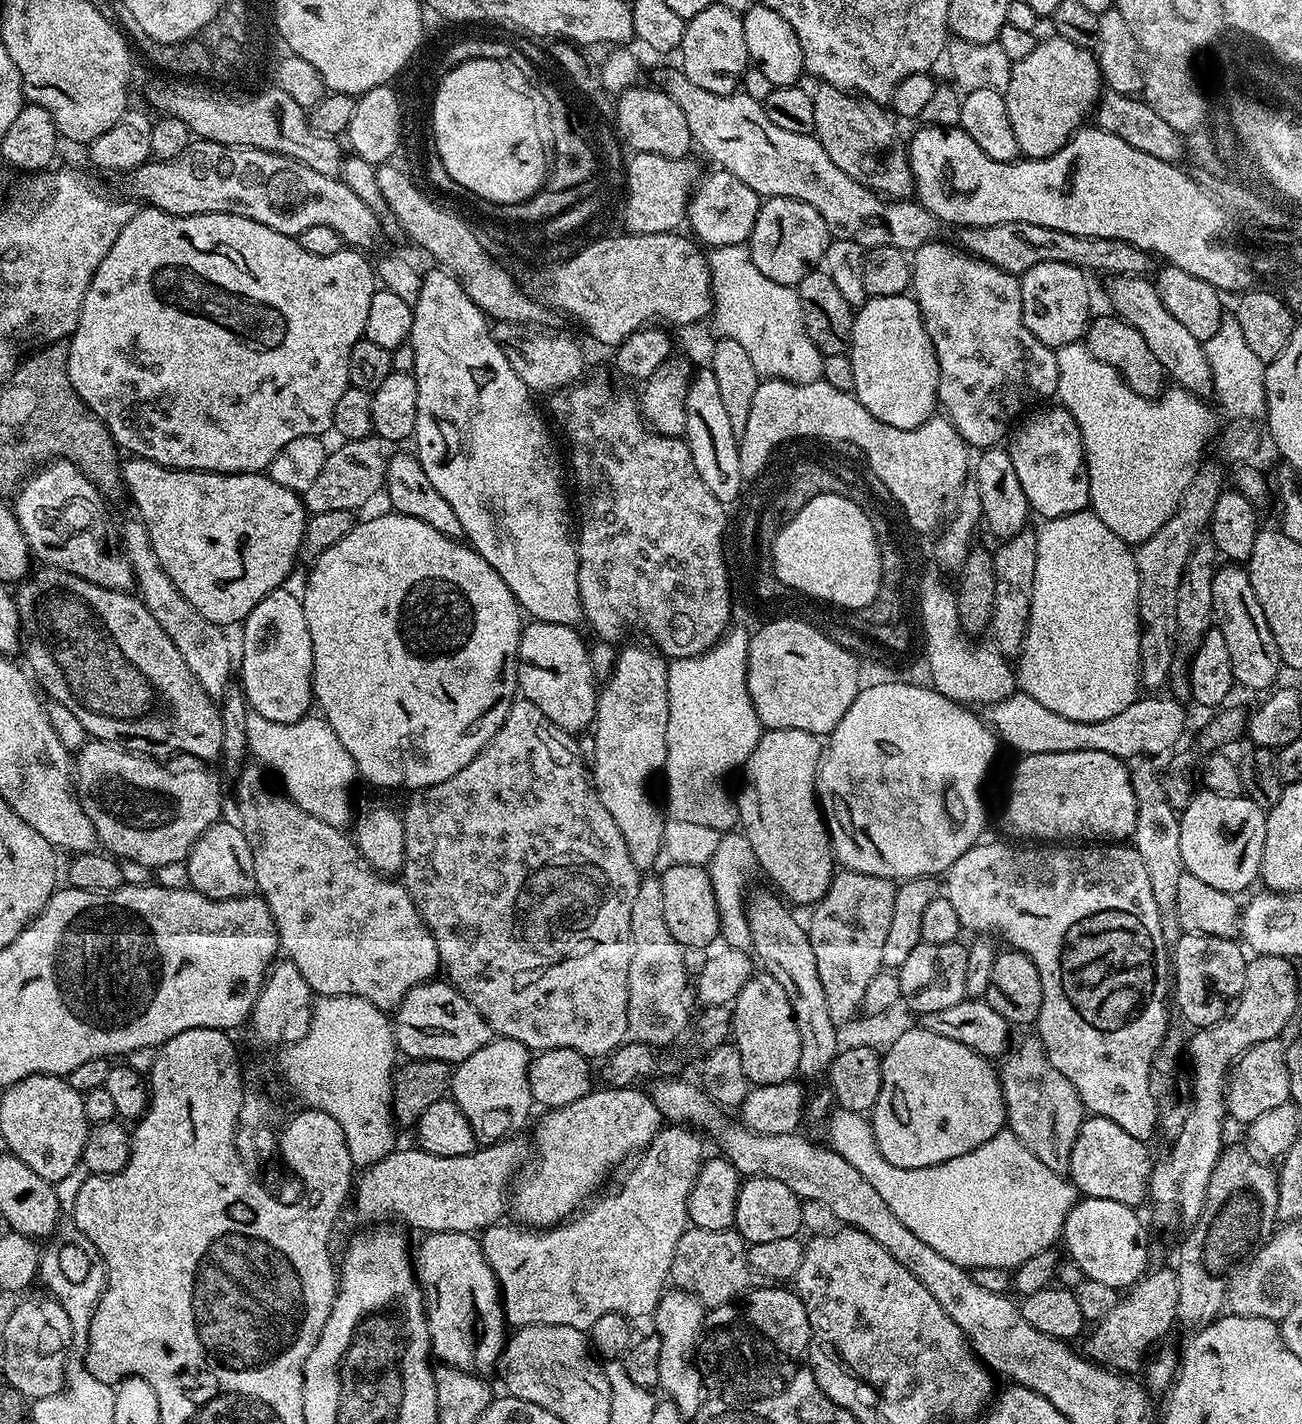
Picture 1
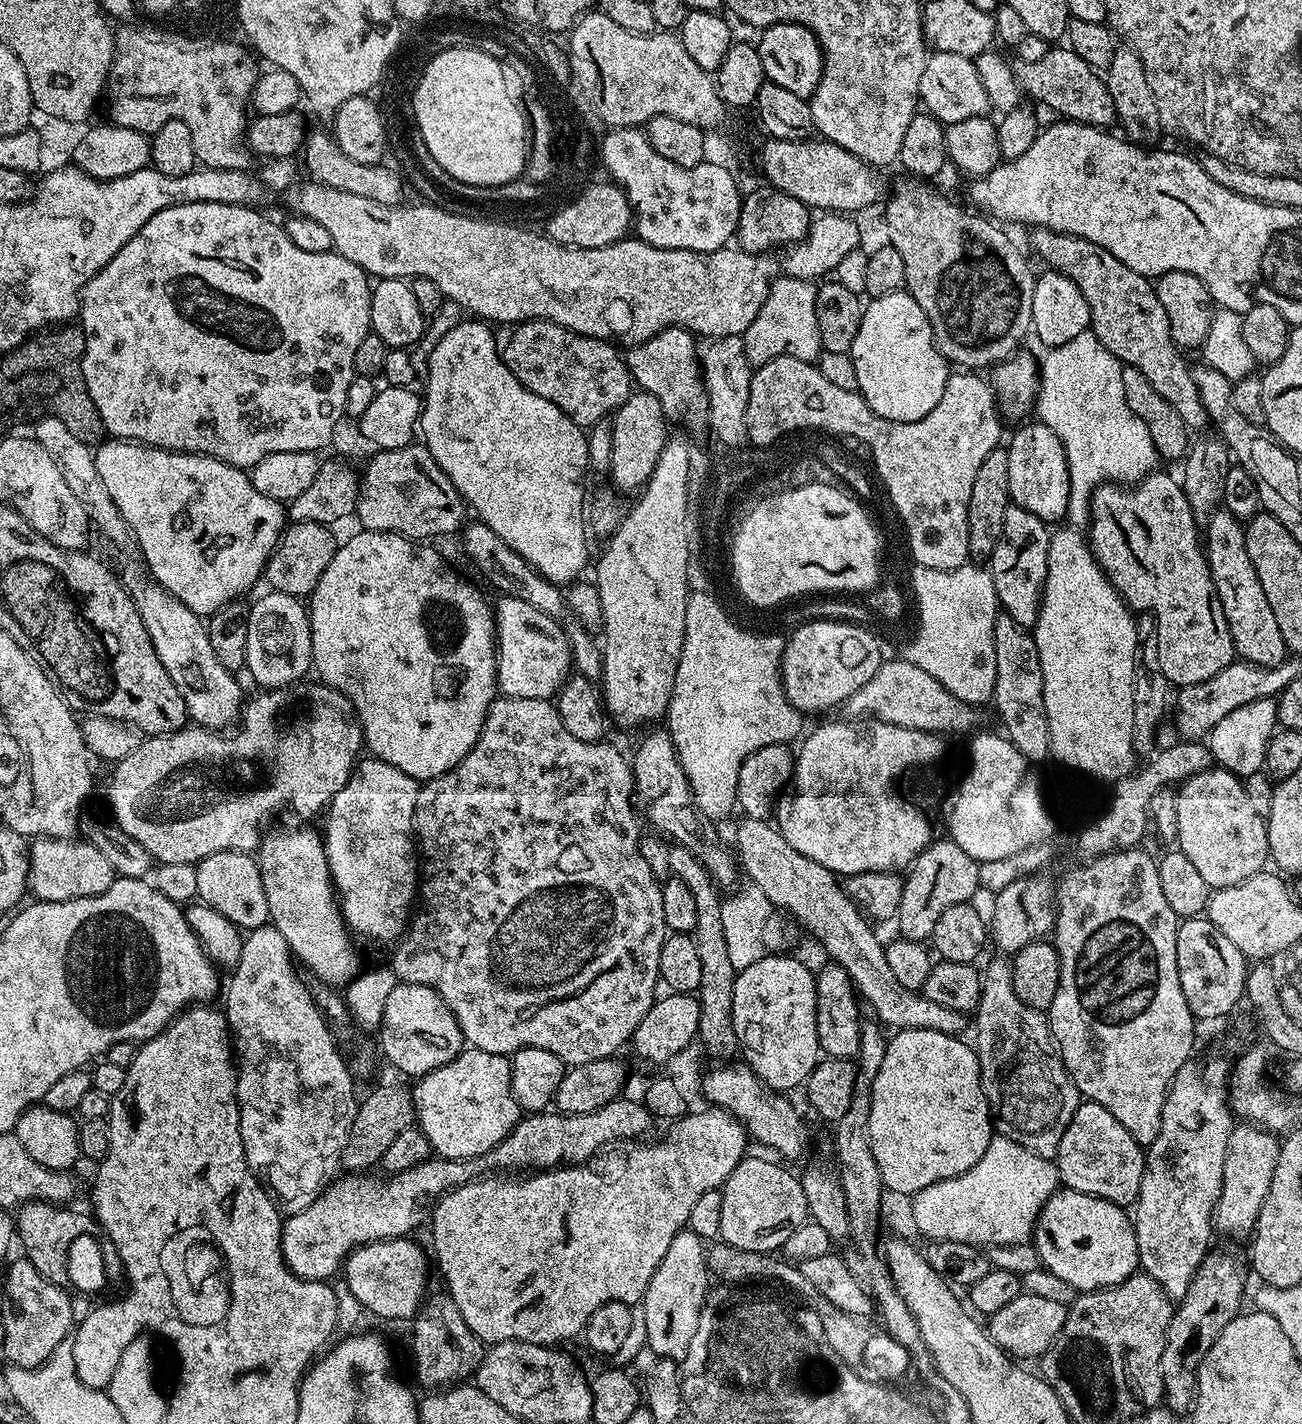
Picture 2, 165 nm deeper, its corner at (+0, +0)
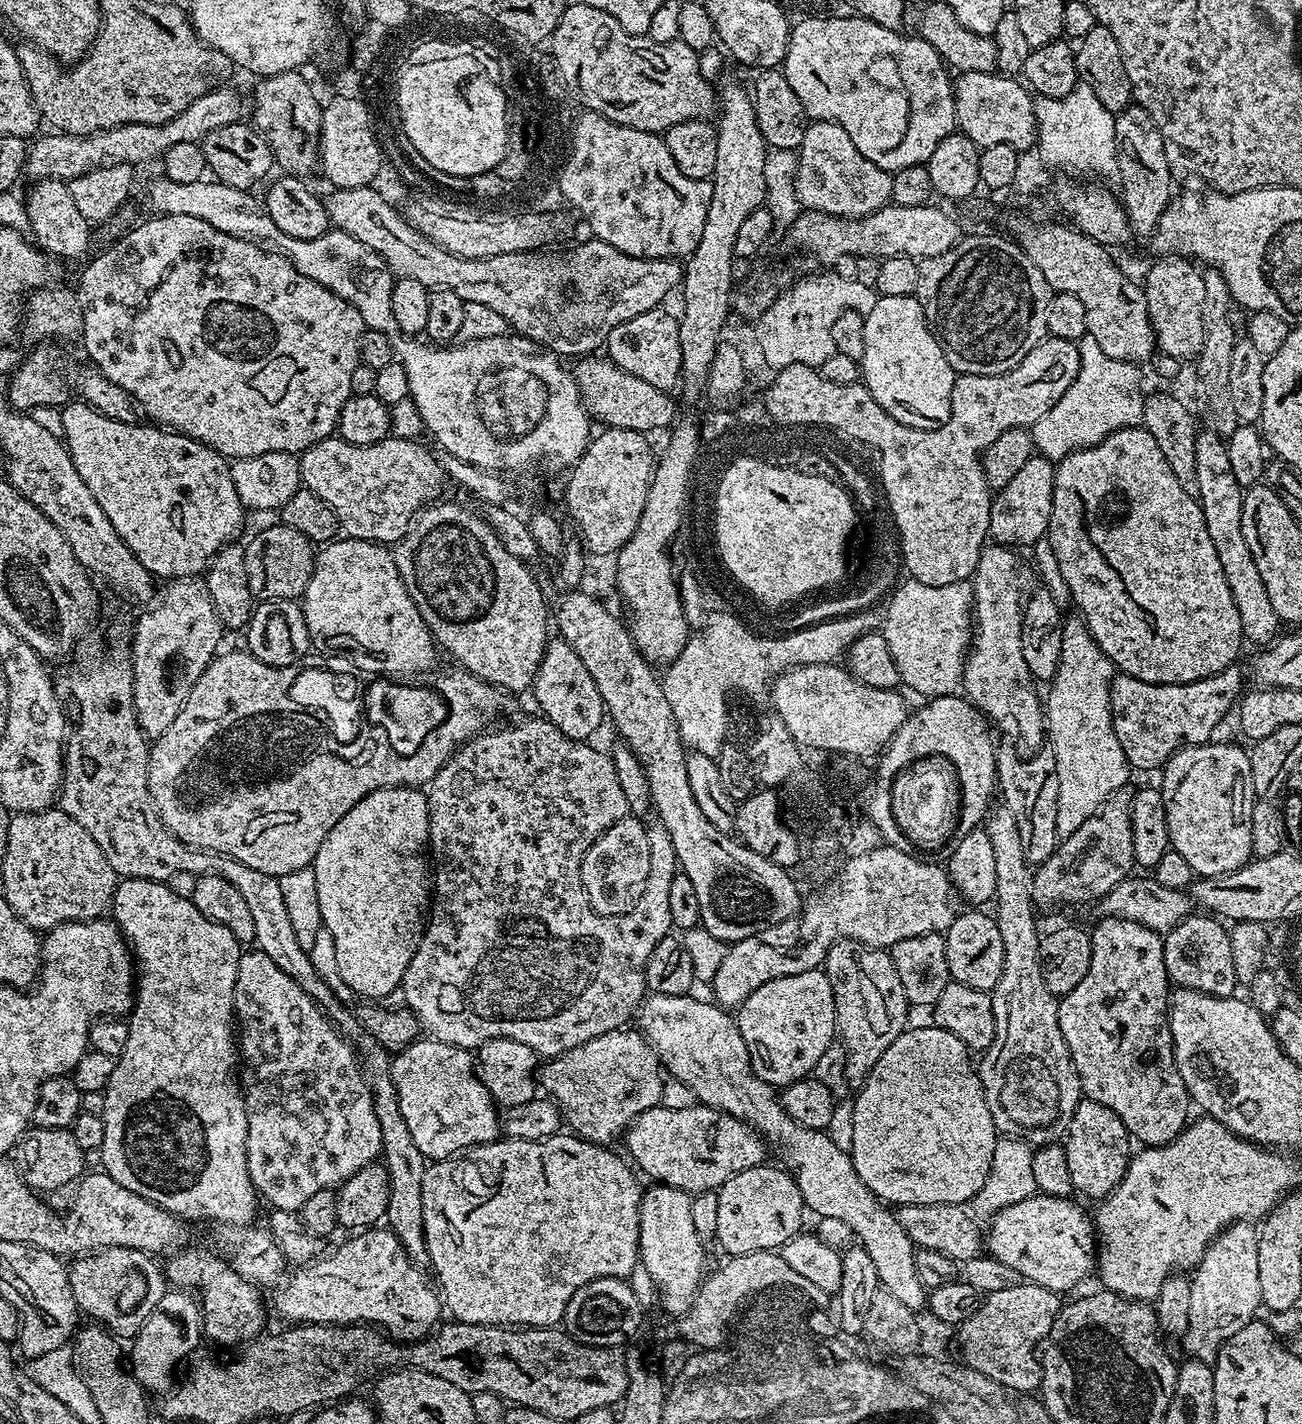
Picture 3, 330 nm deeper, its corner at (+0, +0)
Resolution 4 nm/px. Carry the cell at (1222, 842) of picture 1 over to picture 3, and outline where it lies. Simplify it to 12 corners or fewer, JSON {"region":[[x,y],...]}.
{"region":[[1194,744],[1158,787],[1197,877],[1253,859],[1258,799],[1236,744]]}

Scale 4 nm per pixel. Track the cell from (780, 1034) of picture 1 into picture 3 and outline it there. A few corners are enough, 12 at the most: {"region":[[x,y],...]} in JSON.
{"region":[[820,968],[774,978],[735,1018],[777,1090],[811,1077],[838,1036]]}

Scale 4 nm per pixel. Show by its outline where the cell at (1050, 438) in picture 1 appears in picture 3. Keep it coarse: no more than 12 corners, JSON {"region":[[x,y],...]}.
{"region":[[1033,454],[992,497],[989,537],[1043,541],[1053,461]]}

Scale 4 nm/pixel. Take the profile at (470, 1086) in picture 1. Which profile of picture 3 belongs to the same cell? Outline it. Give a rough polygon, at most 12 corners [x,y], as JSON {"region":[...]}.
{"region":[[417,1038],[391,1057],[429,1161],[491,1144],[498,1105],[469,1049]]}

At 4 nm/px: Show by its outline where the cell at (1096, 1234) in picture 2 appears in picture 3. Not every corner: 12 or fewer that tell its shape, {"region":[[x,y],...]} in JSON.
{"region":[[1033,1194],[991,1217],[986,1248],[1065,1294],[1098,1264],[1094,1220]]}

